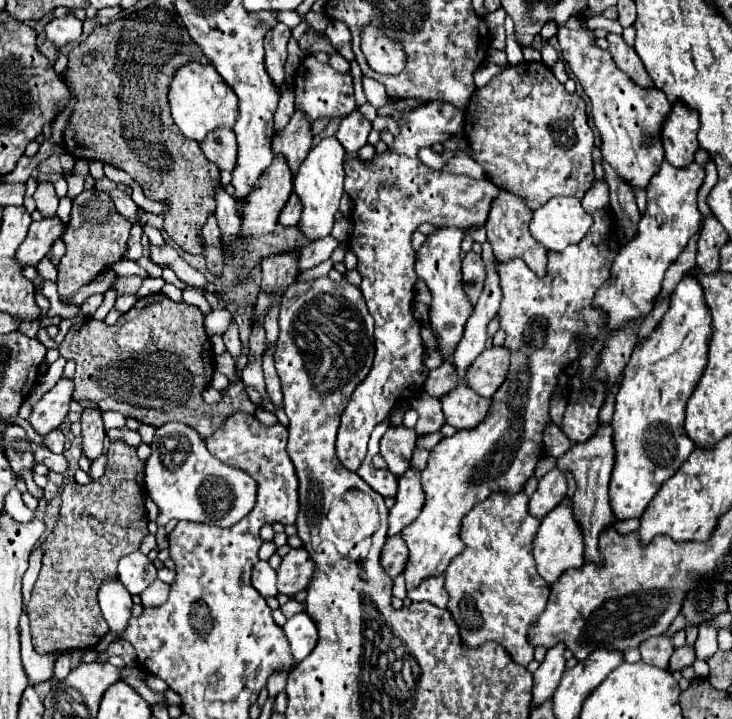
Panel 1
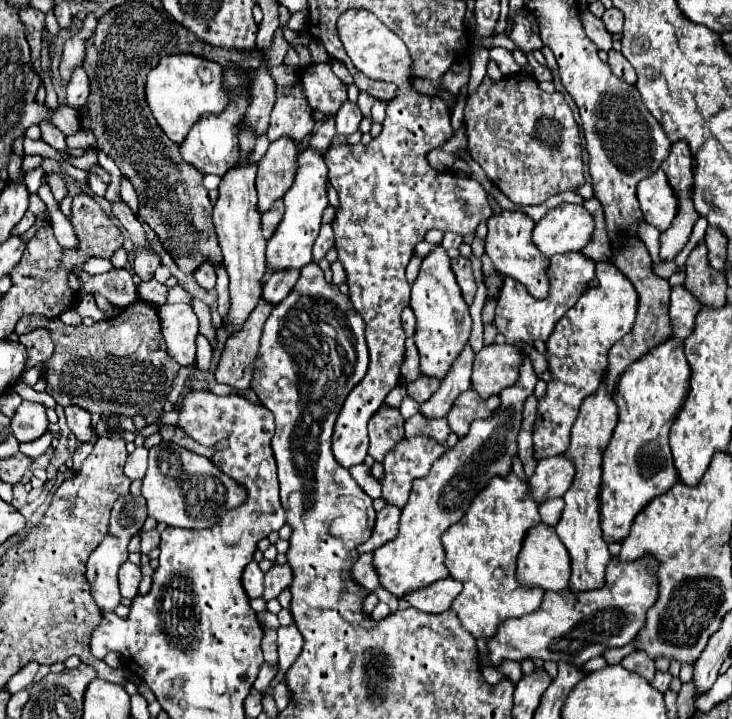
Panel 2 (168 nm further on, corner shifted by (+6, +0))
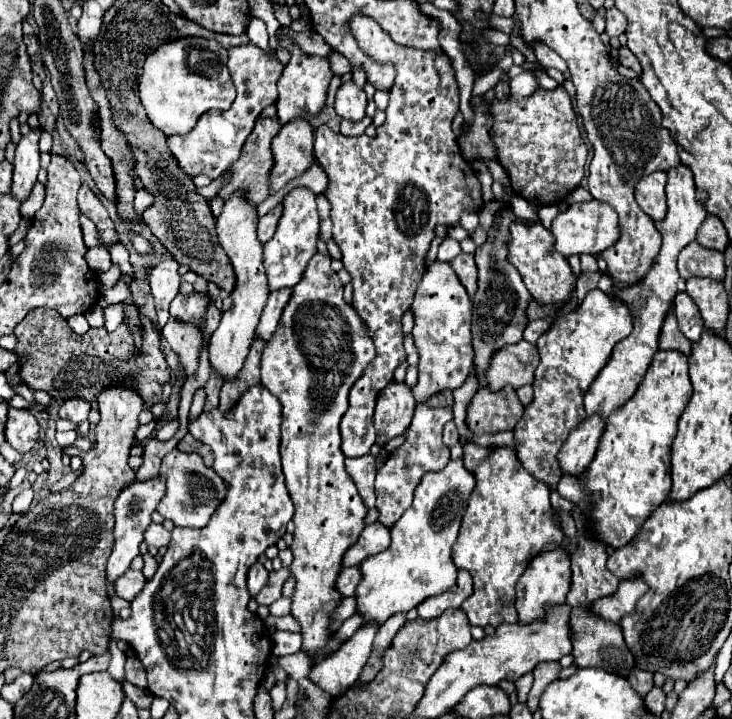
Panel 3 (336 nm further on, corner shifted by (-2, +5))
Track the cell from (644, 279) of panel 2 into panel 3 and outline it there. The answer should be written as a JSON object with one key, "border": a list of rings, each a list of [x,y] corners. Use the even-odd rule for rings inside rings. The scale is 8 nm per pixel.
{"border":[[[668,310],[666,318],[664,318],[664,324],[662,324],[662,330],[660,330],[660,344],[658,344],[658,348],[660,350],[678,350],[678,352],[682,352],[686,356],[692,350],[692,342],[678,328],[674,310]]]}

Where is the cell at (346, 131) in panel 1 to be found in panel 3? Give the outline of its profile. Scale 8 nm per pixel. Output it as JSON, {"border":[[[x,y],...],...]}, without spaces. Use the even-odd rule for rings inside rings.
{"border":[[[348,82],[338,88],[334,106],[336,106],[336,114],[340,118],[358,122],[366,116],[366,94],[364,94],[364,90],[356,88],[354,82]]]}

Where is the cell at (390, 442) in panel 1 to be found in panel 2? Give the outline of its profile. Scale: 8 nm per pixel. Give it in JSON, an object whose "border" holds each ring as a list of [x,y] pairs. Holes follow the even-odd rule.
{"border":[[[382,405],[368,423],[368,455],[382,463],[384,455],[404,437],[404,417],[396,407]]]}

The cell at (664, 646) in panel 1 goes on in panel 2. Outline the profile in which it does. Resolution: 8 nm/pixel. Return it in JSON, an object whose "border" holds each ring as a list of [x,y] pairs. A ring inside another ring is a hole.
{"border":[[[634,651],[634,653],[630,653],[626,659],[622,659],[620,665],[622,665],[624,669],[632,671],[632,673],[642,675],[646,681],[650,681],[650,679],[656,675],[654,661],[652,661],[648,655],[642,655],[642,651]]]}

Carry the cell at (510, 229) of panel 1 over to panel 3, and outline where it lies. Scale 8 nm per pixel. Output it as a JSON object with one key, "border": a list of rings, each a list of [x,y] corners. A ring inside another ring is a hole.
{"border":[[[540,220],[532,222],[530,226],[522,222],[510,224],[510,242],[508,242],[508,262],[516,266],[520,272],[528,292],[540,302],[540,304],[566,304],[572,296],[572,290],[576,286],[576,278],[570,270],[568,260],[554,252],[554,236],[542,226]]]}

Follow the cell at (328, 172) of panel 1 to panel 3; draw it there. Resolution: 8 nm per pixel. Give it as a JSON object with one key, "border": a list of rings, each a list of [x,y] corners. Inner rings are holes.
{"border":[[[294,188],[284,196],[284,212],[278,222],[276,234],[264,244],[264,266],[268,274],[270,290],[284,286],[294,286],[300,282],[306,264],[316,254],[316,244],[320,238],[320,216],[316,208],[316,194],[308,188]]]}

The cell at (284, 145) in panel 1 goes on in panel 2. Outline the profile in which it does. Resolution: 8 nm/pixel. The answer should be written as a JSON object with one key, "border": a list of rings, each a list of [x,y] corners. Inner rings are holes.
{"border":[[[294,83],[290,87],[278,87],[276,89],[276,105],[272,109],[270,127],[268,127],[268,139],[276,141],[278,137],[292,137],[296,143],[300,143],[306,135],[310,135],[314,129],[312,109],[306,103],[306,95],[302,89],[302,83]]]}

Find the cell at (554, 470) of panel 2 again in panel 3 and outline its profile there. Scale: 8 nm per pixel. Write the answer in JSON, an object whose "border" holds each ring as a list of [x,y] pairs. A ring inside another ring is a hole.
{"border":[[[600,416],[586,418],[578,428],[574,428],[568,440],[562,444],[558,452],[558,462],[562,474],[580,476],[584,474],[586,466],[592,462],[600,436],[604,432],[604,420]]]}

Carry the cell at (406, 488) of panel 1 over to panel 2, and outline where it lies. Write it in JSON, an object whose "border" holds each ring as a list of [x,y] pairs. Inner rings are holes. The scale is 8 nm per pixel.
{"border":[[[384,507],[376,515],[376,525],[374,525],[370,539],[366,543],[362,543],[362,547],[356,547],[356,551],[360,555],[370,553],[370,551],[376,551],[378,547],[382,547],[384,543],[388,543],[390,539],[394,539],[394,535],[398,533],[398,519],[400,519],[398,507]]]}

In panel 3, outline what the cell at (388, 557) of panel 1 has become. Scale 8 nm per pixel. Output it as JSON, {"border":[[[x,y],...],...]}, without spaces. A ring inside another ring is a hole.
{"border":[[[348,566],[340,572],[338,580],[336,580],[336,586],[338,586],[338,592],[342,596],[354,596],[354,590],[358,588],[358,582],[362,580],[362,572],[360,572],[360,566]]]}

